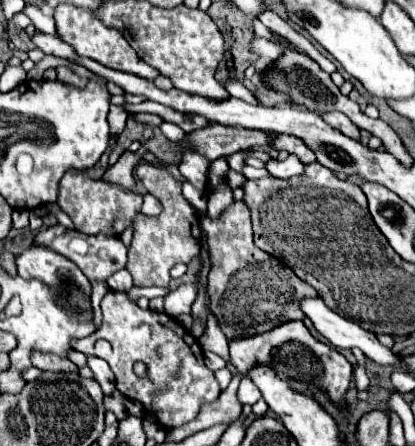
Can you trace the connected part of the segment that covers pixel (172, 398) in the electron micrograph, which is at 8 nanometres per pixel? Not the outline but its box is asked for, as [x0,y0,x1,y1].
[73,291,221,429]

